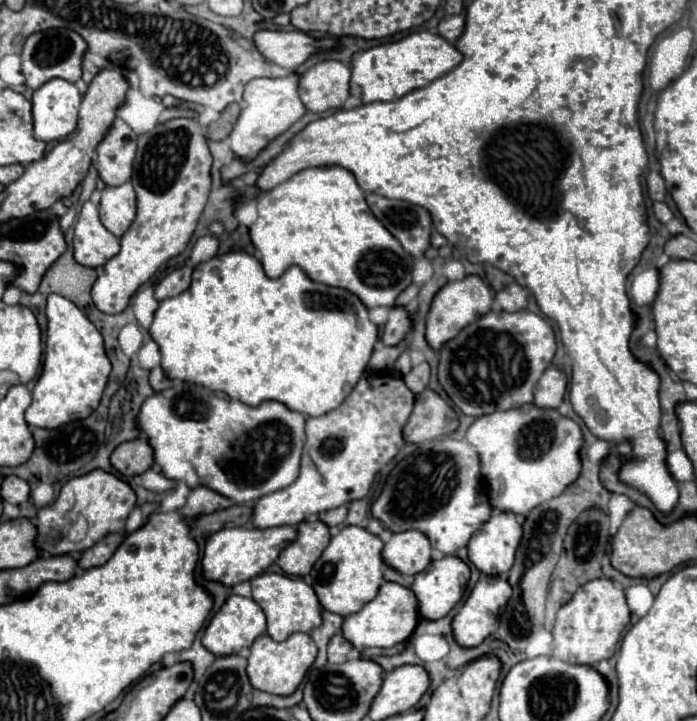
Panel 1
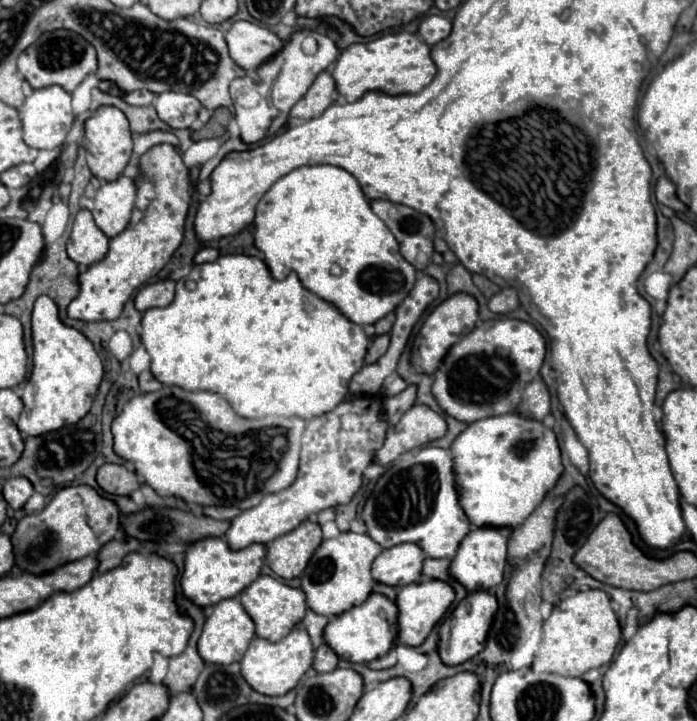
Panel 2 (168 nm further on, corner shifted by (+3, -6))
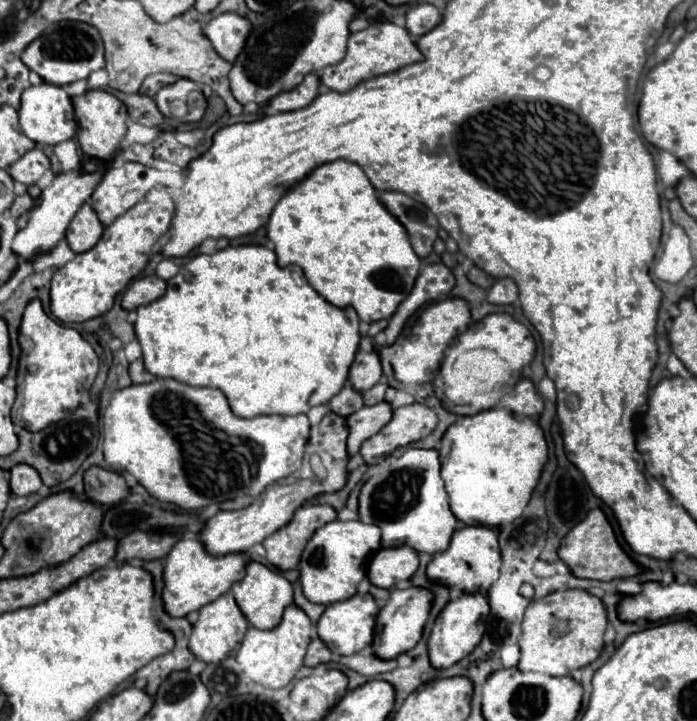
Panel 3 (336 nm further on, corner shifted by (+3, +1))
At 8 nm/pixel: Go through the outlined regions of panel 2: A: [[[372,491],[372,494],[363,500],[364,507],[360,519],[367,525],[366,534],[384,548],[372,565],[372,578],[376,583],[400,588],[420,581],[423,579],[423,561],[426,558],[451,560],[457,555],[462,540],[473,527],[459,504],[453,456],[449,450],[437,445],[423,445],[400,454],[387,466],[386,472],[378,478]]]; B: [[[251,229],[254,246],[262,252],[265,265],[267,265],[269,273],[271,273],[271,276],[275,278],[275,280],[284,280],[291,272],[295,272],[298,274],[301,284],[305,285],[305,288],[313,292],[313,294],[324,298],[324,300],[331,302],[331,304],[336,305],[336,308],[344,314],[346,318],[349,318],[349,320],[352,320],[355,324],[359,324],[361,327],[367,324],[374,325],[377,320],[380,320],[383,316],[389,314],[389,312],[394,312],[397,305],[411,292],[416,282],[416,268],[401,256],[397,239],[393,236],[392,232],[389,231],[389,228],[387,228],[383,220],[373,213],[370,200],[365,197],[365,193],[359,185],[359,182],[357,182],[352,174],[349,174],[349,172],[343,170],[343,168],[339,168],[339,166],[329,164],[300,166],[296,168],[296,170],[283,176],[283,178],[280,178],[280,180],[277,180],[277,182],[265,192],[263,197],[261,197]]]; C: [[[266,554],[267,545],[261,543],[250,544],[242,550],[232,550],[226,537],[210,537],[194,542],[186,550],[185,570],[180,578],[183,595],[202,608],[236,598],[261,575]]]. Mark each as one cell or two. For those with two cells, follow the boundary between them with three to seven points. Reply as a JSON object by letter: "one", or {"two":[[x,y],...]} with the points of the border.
{"A":{"two":[[384,549],[397,543],[410,541],[426,557]]},"B":"one","C":"one"}

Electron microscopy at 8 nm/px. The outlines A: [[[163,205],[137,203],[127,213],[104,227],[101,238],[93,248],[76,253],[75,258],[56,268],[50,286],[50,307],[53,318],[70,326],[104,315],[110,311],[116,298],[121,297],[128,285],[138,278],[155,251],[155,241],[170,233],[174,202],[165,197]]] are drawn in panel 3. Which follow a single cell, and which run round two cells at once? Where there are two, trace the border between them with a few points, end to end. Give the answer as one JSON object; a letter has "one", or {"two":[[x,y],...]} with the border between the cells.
{"A":"one"}

